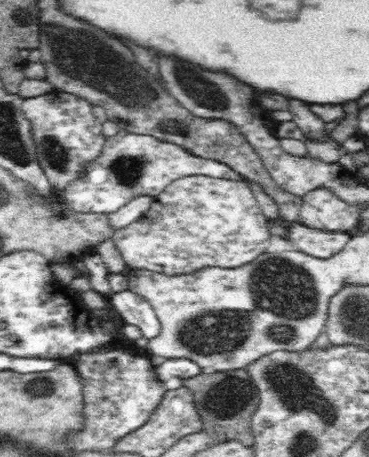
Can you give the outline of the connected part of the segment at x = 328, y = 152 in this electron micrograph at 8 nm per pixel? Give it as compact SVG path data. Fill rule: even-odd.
M292 120L290 122L272 122L270 124L270 130L282 140L282 138L298 138L302 142L306 142L308 146L308 154L310 158L318 158L320 162L324 164L340 164L340 158L342 158L342 146L336 144L334 140L324 140L324 142L314 142L314 140L308 140L304 138L302 130L294 130L292 128ZM274 128L274 130L272 130Z

